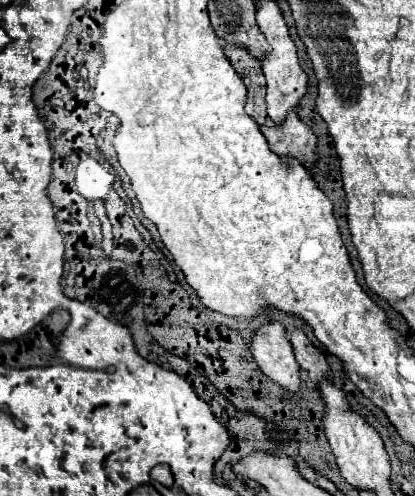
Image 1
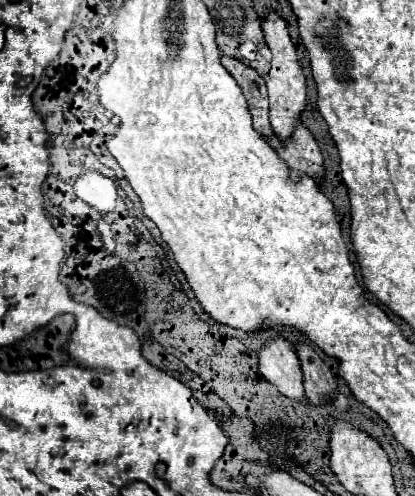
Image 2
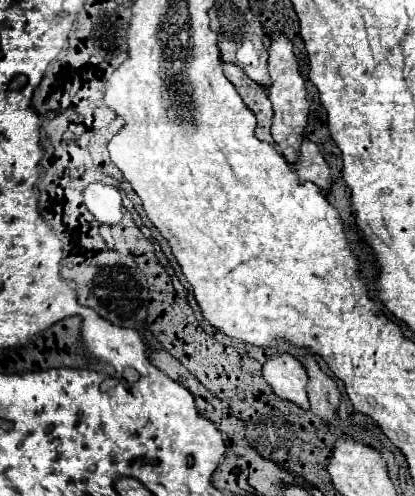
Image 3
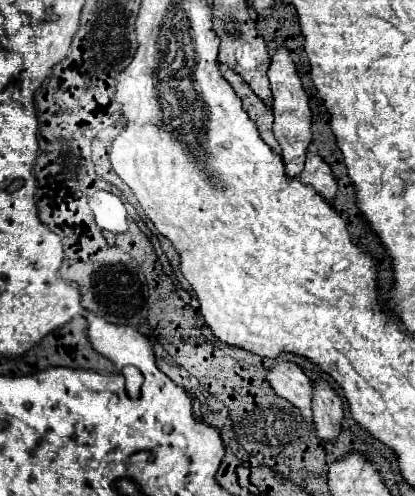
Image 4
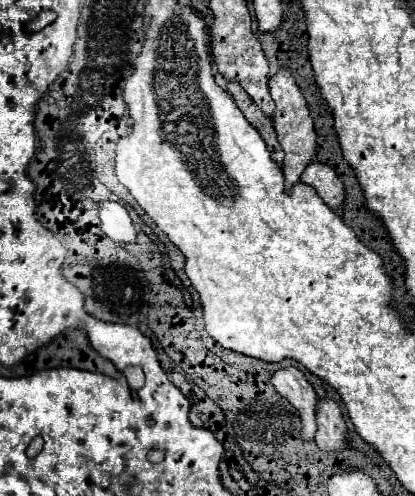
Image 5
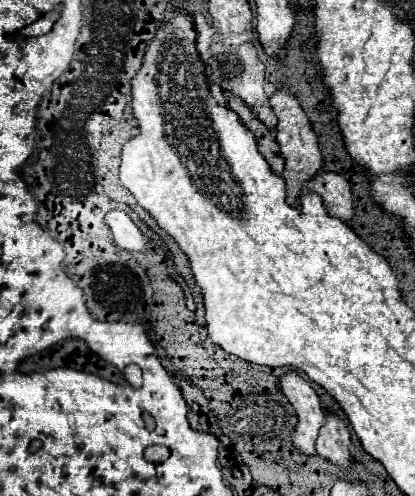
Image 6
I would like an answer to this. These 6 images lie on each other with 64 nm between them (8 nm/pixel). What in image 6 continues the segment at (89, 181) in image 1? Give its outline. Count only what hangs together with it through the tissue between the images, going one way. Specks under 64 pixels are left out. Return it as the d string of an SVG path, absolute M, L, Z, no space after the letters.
M110 210L106 214L106 226L110 228L110 234L114 238L114 242L124 248L124 250L134 250L134 252L140 252L140 250L146 250L146 238L142 236L142 232L138 230L138 226L130 220L130 216L124 212L124 210Z

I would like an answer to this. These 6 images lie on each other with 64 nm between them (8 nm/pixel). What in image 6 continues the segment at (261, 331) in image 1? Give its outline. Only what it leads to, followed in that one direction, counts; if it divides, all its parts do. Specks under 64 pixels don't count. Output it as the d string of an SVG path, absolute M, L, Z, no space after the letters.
M288 372L284 376L278 378L282 394L290 400L290 404L294 406L296 414L298 414L298 424L292 436L294 446L304 452L304 454L316 454L316 436L318 430L322 426L322 406L318 400L318 394L314 392L314 388L298 374L298 372Z

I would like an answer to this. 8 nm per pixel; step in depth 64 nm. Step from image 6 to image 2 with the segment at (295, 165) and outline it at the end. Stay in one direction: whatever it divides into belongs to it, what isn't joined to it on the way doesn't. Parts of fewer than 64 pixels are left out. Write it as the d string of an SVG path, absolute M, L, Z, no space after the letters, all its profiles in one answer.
M270 12L266 18L262 18L262 32L264 32L266 44L272 50L272 66L266 80L268 100L270 100L270 124L272 124L272 130L278 132L282 140L286 140L288 134L292 134L292 128L298 122L300 112L306 106L306 76L298 64L296 46L292 44L286 22L280 18L280 14Z

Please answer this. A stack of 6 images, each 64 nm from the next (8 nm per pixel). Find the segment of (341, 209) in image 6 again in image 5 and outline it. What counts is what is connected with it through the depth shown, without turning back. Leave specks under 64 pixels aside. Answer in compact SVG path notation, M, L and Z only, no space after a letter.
M312 160L312 162L308 164L308 168L304 170L304 174L302 174L300 180L302 180L304 184L316 188L318 196L320 196L332 210L336 210L336 208L342 206L342 202L344 202L344 186L342 186L342 182L338 180L336 172L334 172L330 166L326 166L326 164L318 162L318 160Z

